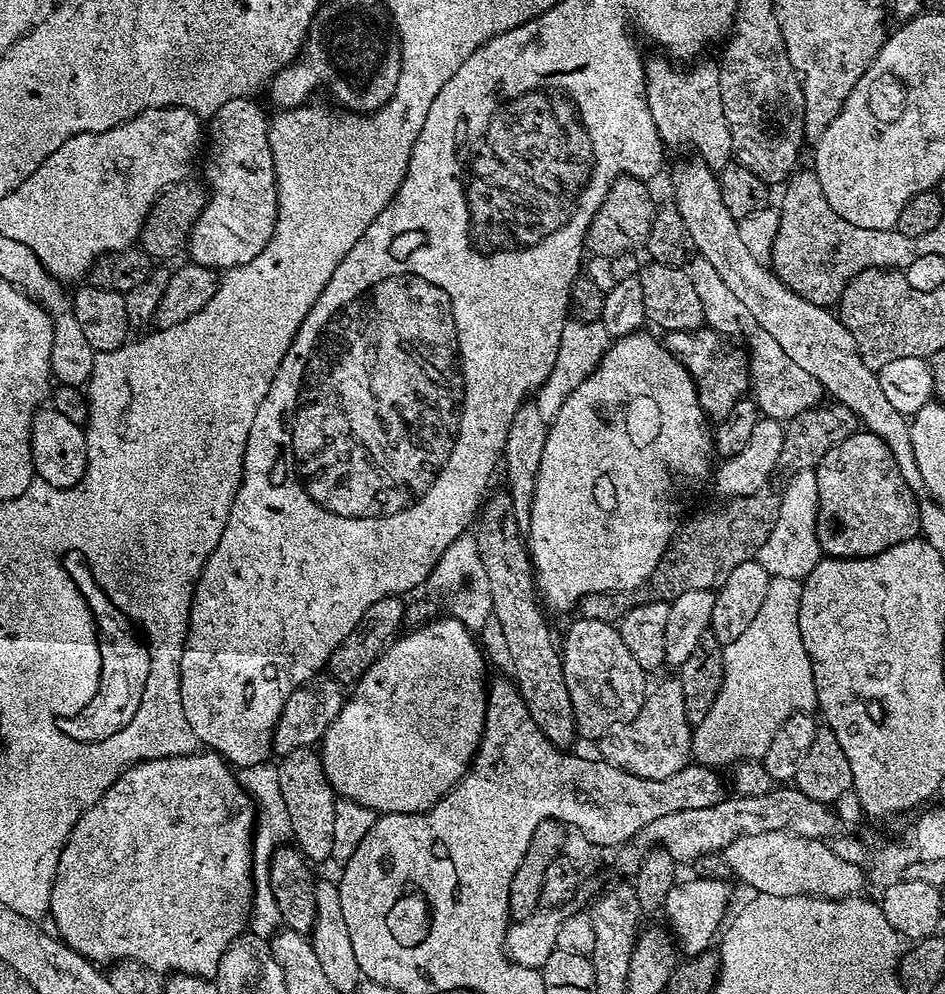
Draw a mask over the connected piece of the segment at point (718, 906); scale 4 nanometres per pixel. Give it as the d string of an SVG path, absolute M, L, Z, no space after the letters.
M706 877L687 879L681 879L673 884L670 894L666 894L662 916L668 919L666 924L670 929L671 937L675 940L677 949L685 957L695 958L709 951L711 944L708 943L712 939L712 943L717 939L726 920L724 911L728 908L728 899L731 898L732 892L728 889L729 881L727 879L711 880Z

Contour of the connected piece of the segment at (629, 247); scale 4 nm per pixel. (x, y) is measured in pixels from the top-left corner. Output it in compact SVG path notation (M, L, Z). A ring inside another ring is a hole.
M621 176L613 180L598 214L590 222L584 239L585 249L593 256L617 256L623 252L636 252L647 245L650 238L650 226L658 207L652 201L649 185L634 176Z

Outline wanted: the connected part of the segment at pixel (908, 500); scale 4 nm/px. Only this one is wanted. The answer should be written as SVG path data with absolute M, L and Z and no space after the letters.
M858 430L850 438L838 442L816 463L814 469L818 482L817 538L825 557L837 556L843 560L857 560L860 556L877 556L890 546L898 546L920 536L920 500L917 493L906 486L890 446L874 433Z

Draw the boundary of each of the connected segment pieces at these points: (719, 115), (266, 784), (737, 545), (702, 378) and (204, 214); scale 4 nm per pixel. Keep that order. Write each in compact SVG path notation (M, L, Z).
M660 56L654 57L652 61L649 59L644 66L646 98L659 143L668 150L685 148L688 151L685 153L695 154L713 170L725 168L734 153L730 126L722 110L719 67L712 63L684 68L688 66L677 66L671 59Z
M272 762L255 764L241 768L238 772L241 789L252 797L257 809L256 826L252 833L252 908L248 912L247 927L255 936L268 940L276 935L281 927L278 902L270 891L270 870L268 857L277 847L293 839L291 824L288 821L286 805L278 786L277 765Z
M765 490L749 496L738 496L721 504L724 504L721 508L704 512L693 520L685 519L679 525L671 544L645 584L633 592L595 592L581 598L578 605L579 619L619 625L620 619L636 606L655 600L671 602L686 594L686 590L710 592L721 588L726 578L730 578L734 566L742 566L742 562L753 559L769 538L770 532L774 530L775 519L778 518L780 497L775 491Z
M669 331L663 337L662 343L664 347L672 351L673 356L677 356L684 363L685 368L692 375L700 405L709 421L718 422L726 418L726 414L730 414L730 410L734 410L737 402L749 391L747 355L741 349L739 352L736 348L724 348L725 341L714 338L711 331Z
M243 96L242 98L234 98L230 102L226 102L226 106L218 106L216 112L211 113L209 122L206 124L206 147L202 152L202 164L204 160L204 176L203 183L206 185L208 193L208 201L204 209L198 214L198 220L194 222L192 233L188 235L188 243L186 252L191 263L201 264L204 268L213 270L227 270L234 266L242 266L246 262L250 262L250 258L258 258L258 254L262 254L262 250L266 250L266 246L270 242L270 238L274 234L274 226L276 225L276 175L274 174L274 166L272 165L273 141L268 141L268 120L264 117L264 112L255 104L255 99Z

